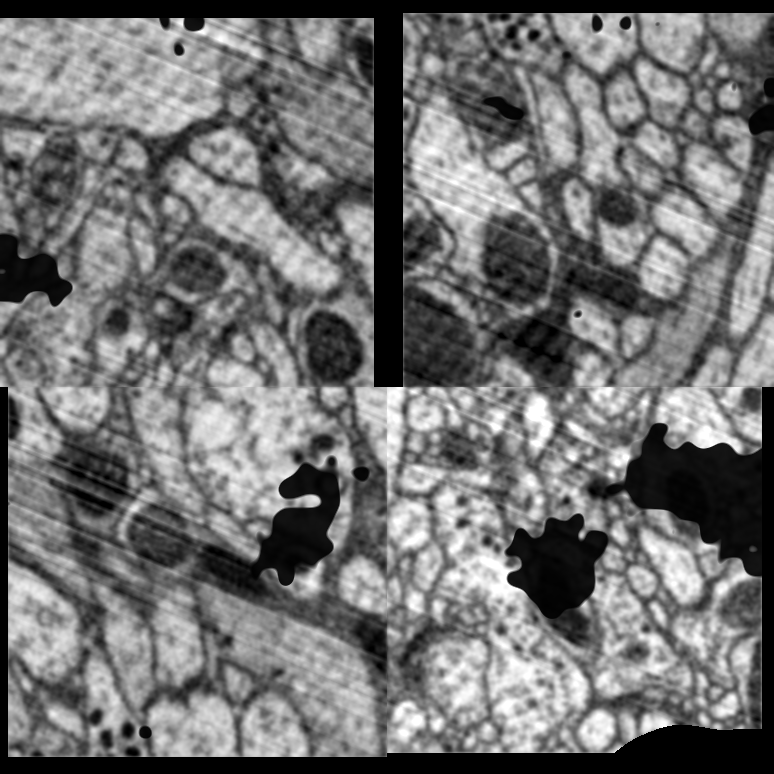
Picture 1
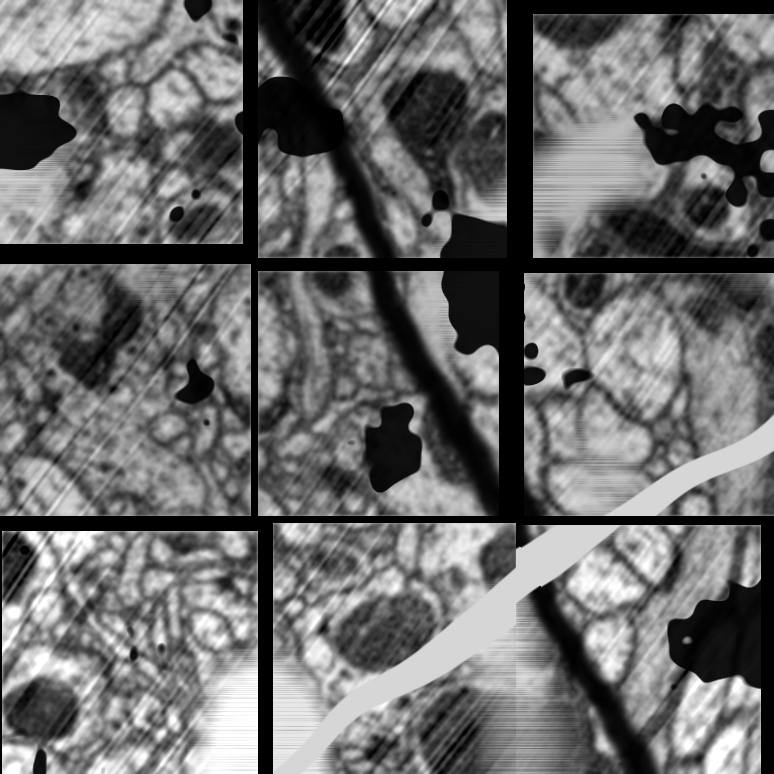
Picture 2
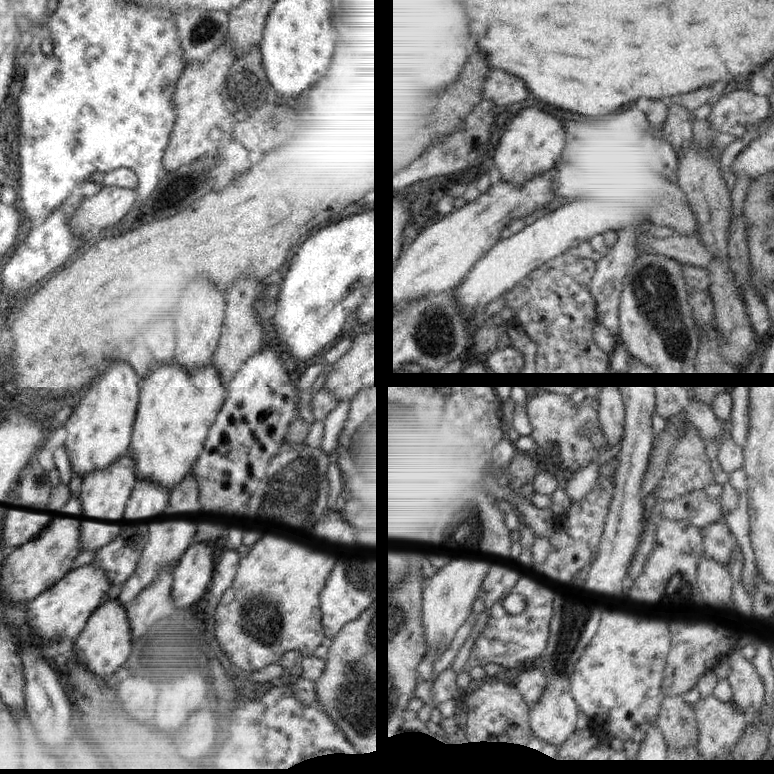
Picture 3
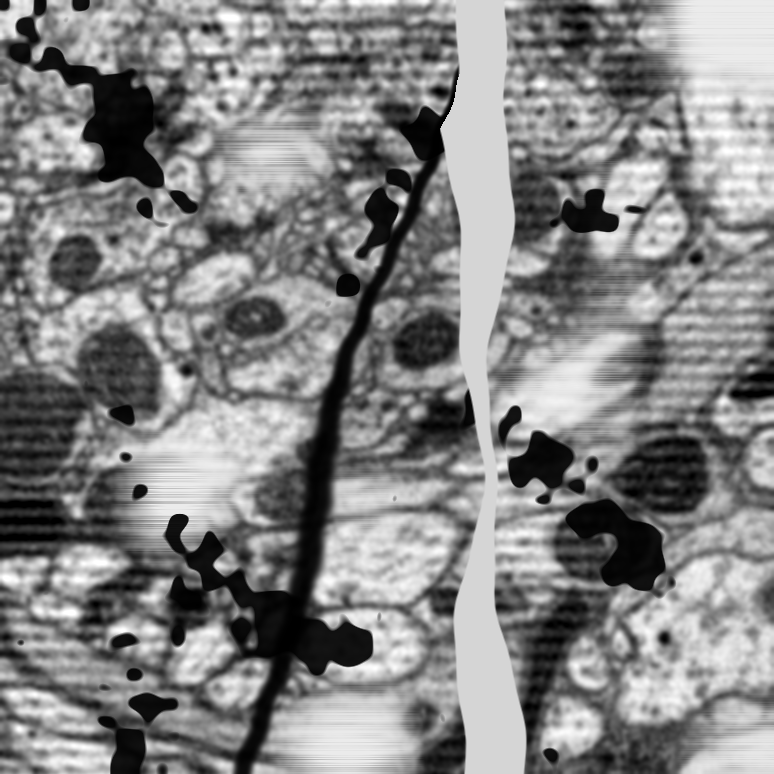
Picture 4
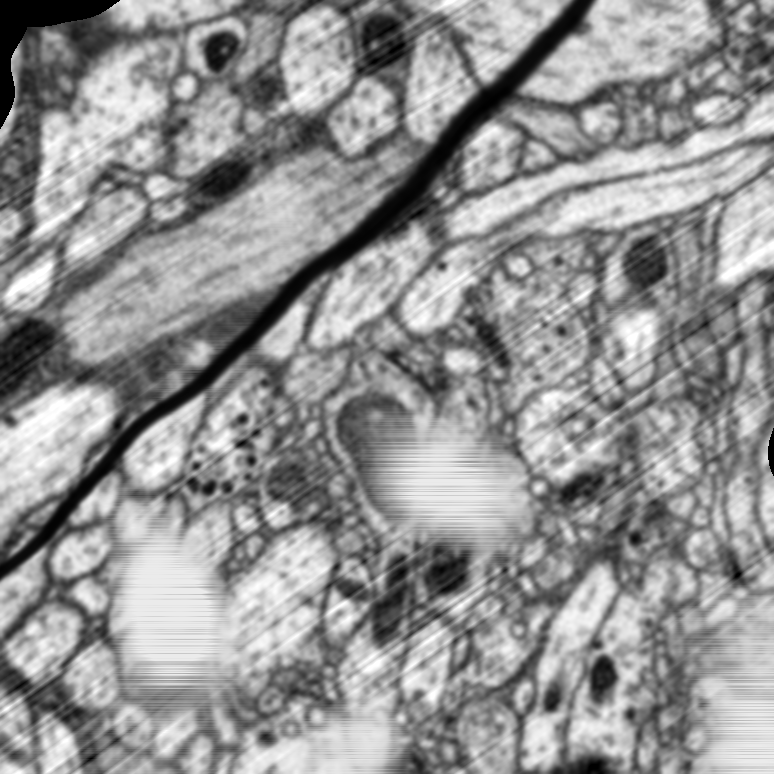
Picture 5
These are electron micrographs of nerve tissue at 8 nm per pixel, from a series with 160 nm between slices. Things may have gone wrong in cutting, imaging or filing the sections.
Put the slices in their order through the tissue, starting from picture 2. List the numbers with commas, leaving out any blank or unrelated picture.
2, 4, 1, 3, 5

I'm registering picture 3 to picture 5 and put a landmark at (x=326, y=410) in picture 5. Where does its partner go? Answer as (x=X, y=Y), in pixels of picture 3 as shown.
(x=326, y=436)

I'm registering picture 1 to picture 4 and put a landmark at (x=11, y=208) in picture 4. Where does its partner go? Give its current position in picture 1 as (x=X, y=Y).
(x=589, y=724)

